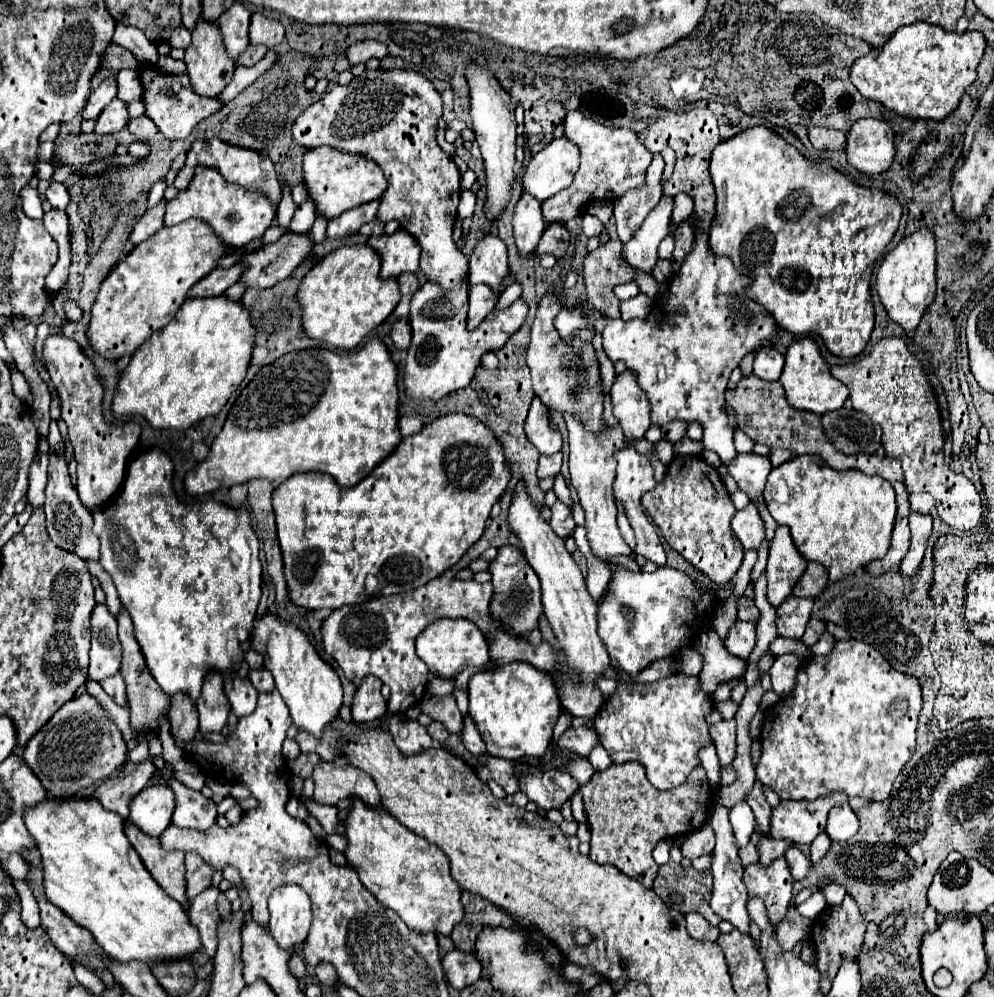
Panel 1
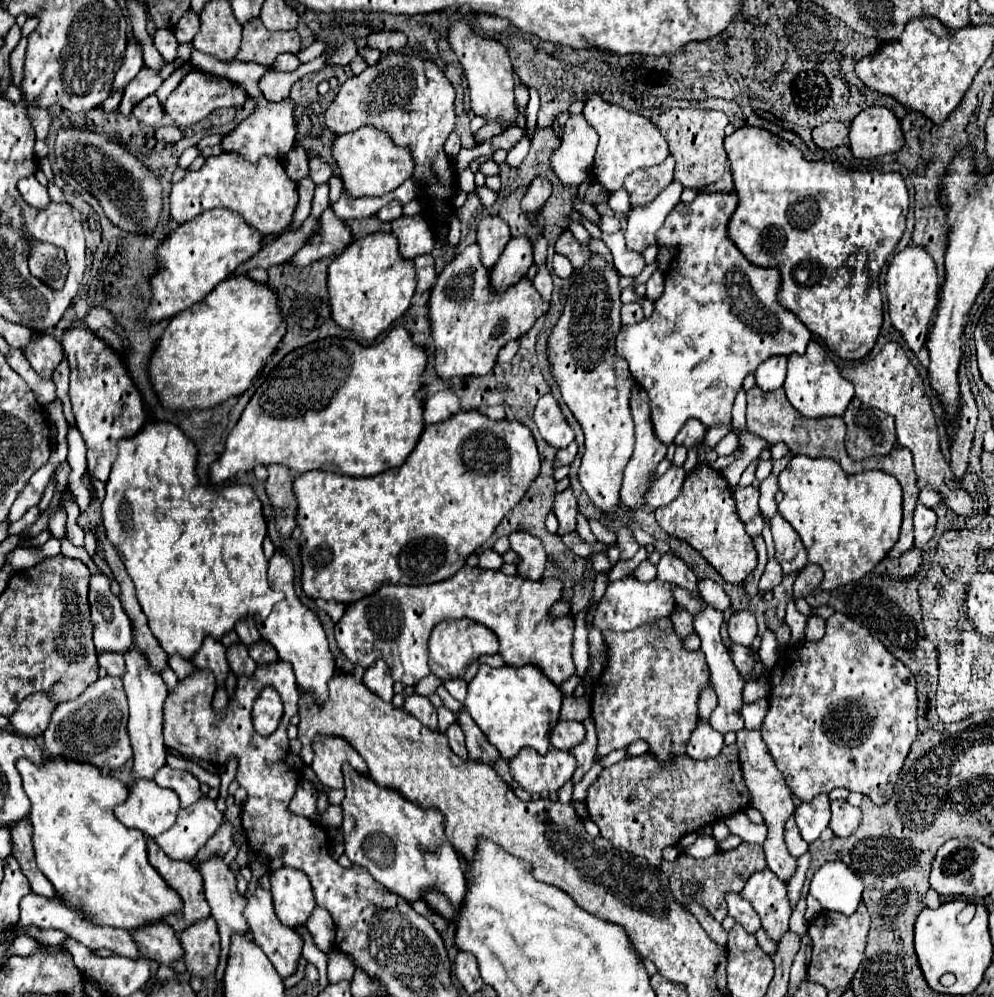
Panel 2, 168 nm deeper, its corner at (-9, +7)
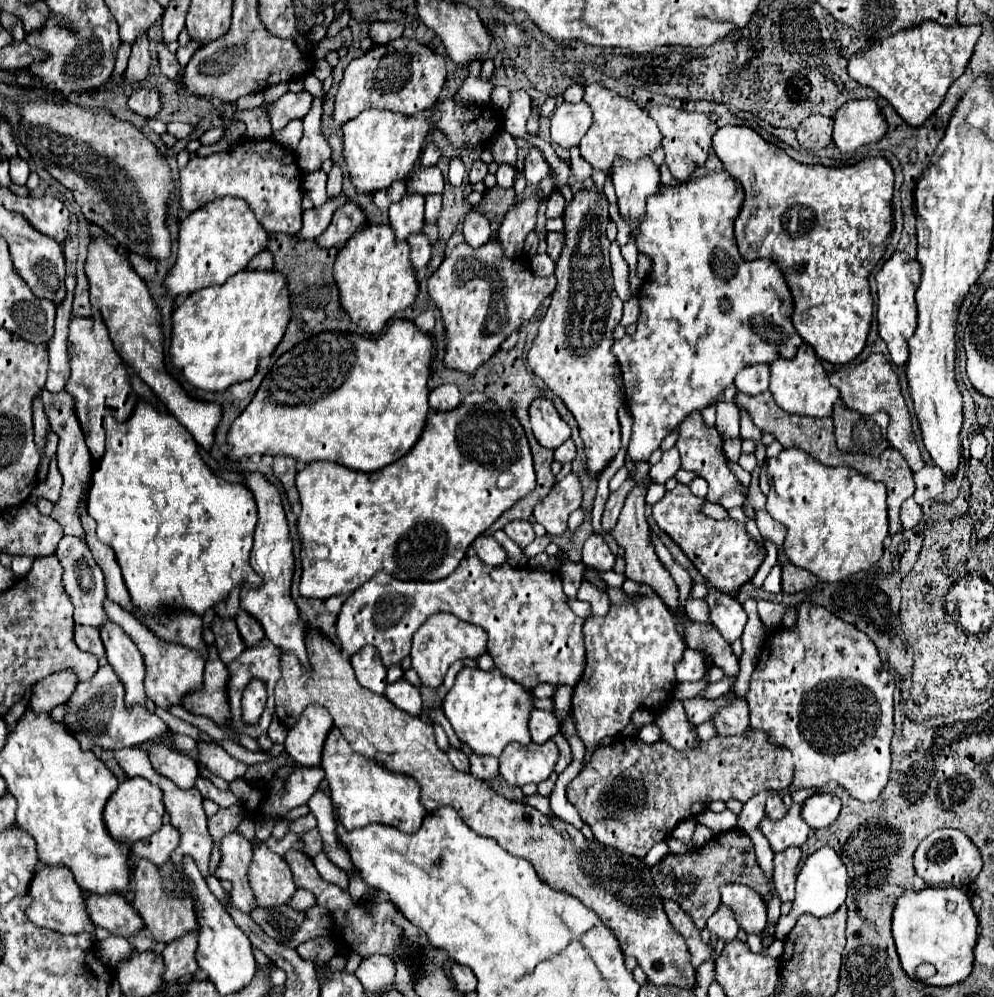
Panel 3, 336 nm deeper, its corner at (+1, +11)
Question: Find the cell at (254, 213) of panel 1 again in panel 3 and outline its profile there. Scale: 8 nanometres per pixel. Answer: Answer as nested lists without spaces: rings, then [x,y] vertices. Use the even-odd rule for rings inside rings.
[[[249,139],[231,151],[189,159],[187,167],[181,171],[179,177],[181,213],[193,213],[195,209],[203,207],[213,199],[233,195],[245,199],[251,205],[257,221],[269,233],[297,235],[303,217],[301,177],[303,173],[299,171],[291,149],[271,139],[269,143],[267,139]]]

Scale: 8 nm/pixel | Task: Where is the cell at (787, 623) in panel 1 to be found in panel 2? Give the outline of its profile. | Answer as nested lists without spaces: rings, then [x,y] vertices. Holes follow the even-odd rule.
[[[795,455],[779,473],[779,489],[783,491],[783,499],[777,503],[779,515],[787,519],[799,533],[809,553],[809,563],[819,563],[823,567],[825,579],[821,587],[825,591],[833,591],[853,579],[867,575],[899,539],[903,489],[897,479],[885,471],[863,471],[847,475],[833,459],[811,459],[805,455]]]

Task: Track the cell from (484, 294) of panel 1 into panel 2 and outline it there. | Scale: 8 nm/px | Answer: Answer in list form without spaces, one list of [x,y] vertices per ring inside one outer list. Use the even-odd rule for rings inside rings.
[[[515,237],[509,241],[509,247],[501,253],[497,267],[491,271],[491,291],[501,295],[515,283],[519,283],[527,269],[533,265],[533,247],[527,237]]]

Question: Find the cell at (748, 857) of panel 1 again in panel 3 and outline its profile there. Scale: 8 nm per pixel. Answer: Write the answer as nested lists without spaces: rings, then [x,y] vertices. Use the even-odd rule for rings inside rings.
[[[741,829],[719,833],[711,841],[707,841],[707,845],[701,845],[695,851],[683,855],[673,855],[673,853],[665,855],[657,865],[651,867],[651,877],[659,895],[679,903],[679,907],[691,915],[699,931],[705,927],[707,919],[717,911],[719,887],[725,883],[743,883],[755,889],[765,903],[769,903],[773,897],[771,879],[763,873],[763,869],[755,859],[751,837]]]

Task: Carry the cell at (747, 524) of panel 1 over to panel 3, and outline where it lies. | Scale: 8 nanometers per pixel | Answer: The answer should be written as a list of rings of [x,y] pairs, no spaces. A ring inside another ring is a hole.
[[[693,411],[691,415],[687,415],[687,419],[683,419],[683,423],[679,425],[677,449],[681,453],[681,467],[687,471],[693,471],[697,477],[703,477],[707,481],[707,485],[709,485],[707,501],[717,503],[723,493],[739,491],[739,481],[733,475],[733,471],[729,469],[727,457],[723,453],[723,439],[715,427],[707,427],[703,423],[699,411]]]

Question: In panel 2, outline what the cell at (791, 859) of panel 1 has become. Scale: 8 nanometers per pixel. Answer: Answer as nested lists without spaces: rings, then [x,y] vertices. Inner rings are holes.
[[[789,817],[789,821],[785,823],[785,843],[787,843],[789,853],[791,853],[795,859],[801,857],[803,853],[807,853],[807,841],[799,835],[793,817]]]

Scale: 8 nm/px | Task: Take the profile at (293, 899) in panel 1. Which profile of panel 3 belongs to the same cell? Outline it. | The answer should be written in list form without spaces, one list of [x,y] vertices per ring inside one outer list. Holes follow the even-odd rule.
[[[253,845],[253,857],[247,875],[259,907],[273,907],[291,901],[295,891],[291,869],[287,861],[269,847]]]

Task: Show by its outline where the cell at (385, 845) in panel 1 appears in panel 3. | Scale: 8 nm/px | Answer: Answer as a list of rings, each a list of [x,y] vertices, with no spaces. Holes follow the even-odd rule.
[[[331,727],[325,739],[321,767],[329,783],[331,801],[339,813],[339,821],[347,831],[353,831],[369,823],[391,825],[403,833],[413,833],[421,827],[421,821],[427,811],[419,803],[417,781],[409,779],[409,775],[403,773],[391,773],[373,759],[363,759],[363,755],[357,755],[337,727]]]

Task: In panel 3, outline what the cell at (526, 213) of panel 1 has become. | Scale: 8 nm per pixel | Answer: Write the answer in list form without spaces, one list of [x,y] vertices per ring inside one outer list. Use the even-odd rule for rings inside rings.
[[[533,147],[533,149],[527,153],[527,157],[525,157],[525,177],[527,177],[527,183],[539,185],[539,181],[541,181],[549,171],[551,171],[551,167],[549,167],[545,155],[543,155],[537,147]]]

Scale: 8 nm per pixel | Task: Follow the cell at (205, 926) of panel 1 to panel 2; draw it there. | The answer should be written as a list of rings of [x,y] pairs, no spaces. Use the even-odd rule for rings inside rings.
[[[207,917],[187,927],[181,933],[181,943],[185,949],[187,971],[195,977],[213,975],[219,961],[219,931],[217,923]]]

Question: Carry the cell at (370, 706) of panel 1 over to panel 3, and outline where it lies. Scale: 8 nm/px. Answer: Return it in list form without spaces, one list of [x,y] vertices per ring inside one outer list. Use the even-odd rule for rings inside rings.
[[[371,645],[361,647],[361,651],[351,655],[351,665],[353,665],[353,671],[355,671],[359,683],[365,689],[369,689],[373,693],[385,691],[387,671],[385,671],[375,647],[371,647]]]

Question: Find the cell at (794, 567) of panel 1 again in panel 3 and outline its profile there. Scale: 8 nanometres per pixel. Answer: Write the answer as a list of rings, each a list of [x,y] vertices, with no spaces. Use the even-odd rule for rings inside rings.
[[[759,509],[759,511],[755,513],[755,523],[757,523],[759,533],[761,533],[763,537],[769,537],[771,541],[775,541],[777,547],[783,545],[783,539],[785,539],[785,527],[783,527],[783,523],[775,521],[765,509]]]

